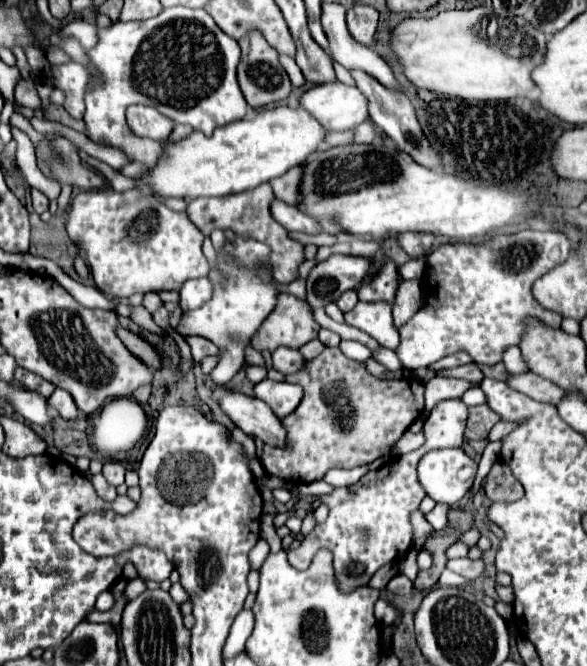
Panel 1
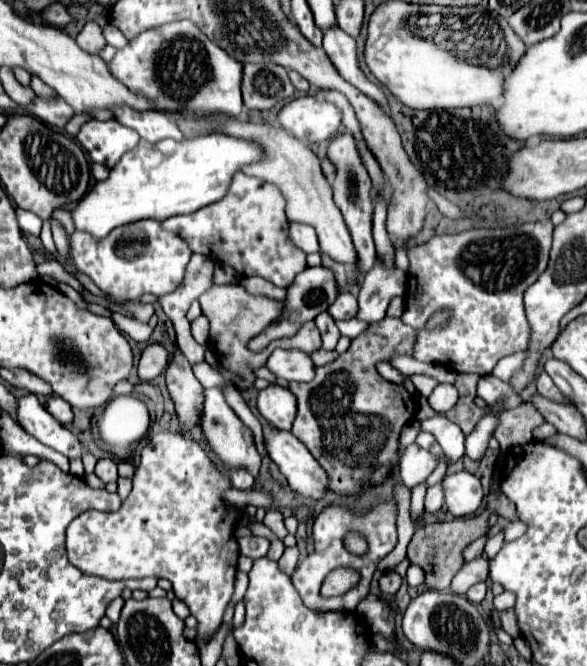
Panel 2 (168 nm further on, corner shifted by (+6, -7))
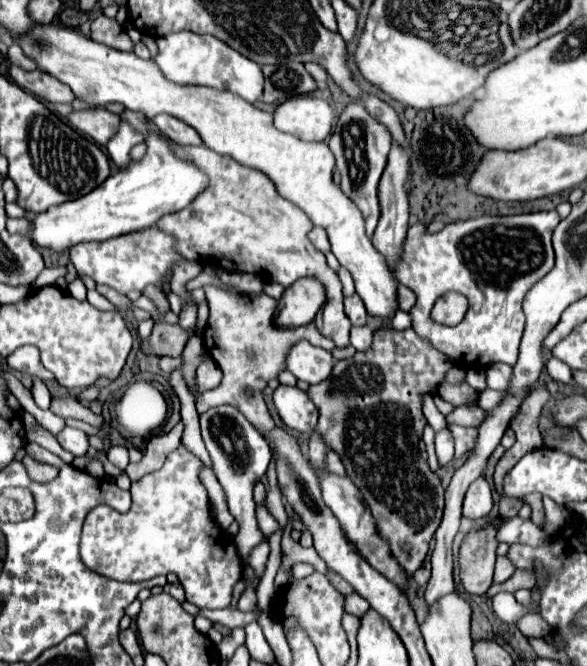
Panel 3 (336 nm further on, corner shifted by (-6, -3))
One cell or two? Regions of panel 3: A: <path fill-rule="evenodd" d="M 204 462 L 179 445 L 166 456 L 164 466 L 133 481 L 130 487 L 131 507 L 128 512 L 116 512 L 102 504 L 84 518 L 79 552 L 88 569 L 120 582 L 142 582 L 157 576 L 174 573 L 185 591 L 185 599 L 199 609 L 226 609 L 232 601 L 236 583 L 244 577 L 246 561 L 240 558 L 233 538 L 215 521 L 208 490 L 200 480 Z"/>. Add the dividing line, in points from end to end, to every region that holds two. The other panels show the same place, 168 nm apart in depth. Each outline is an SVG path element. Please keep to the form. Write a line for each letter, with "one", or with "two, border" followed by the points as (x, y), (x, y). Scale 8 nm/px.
A: one

